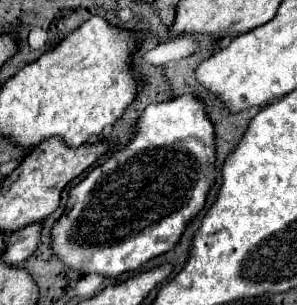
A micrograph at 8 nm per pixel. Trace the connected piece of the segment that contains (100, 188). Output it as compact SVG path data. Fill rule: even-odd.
M180 95L180 97L176 97L176 99L172 99L172 101L166 101L166 103L152 103L152 105L148 105L146 111L142 113L142 117L138 119L136 137L126 145L126 149L114 153L110 159L104 161L104 165L92 169L92 171L84 177L84 181L80 181L80 183L70 191L70 197L68 197L68 203L66 203L68 209L66 209L66 213L60 217L60 221L58 221L58 223L54 225L54 229L52 229L52 247L54 247L54 253L56 253L68 267L72 267L72 269L76 269L76 271L80 271L80 273L84 273L84 275L100 273L100 275L104 275L104 277L116 279L116 277L120 277L120 275L126 273L126 271L136 271L136 269L140 269L140 267L142 267L144 263L148 263L150 259L154 259L154 257L158 257L158 255L174 249L176 243L180 241L182 233L186 231L188 223L202 211L202 207L204 207L204 203L206 203L206 195L208 195L210 187L212 187L214 181L216 181L216 167L214 167L214 163L216 163L216 131L214 131L214 125L212 125L212 121L210 121L208 113L206 113L204 103L202 103L198 97L194 97L194 95Z

